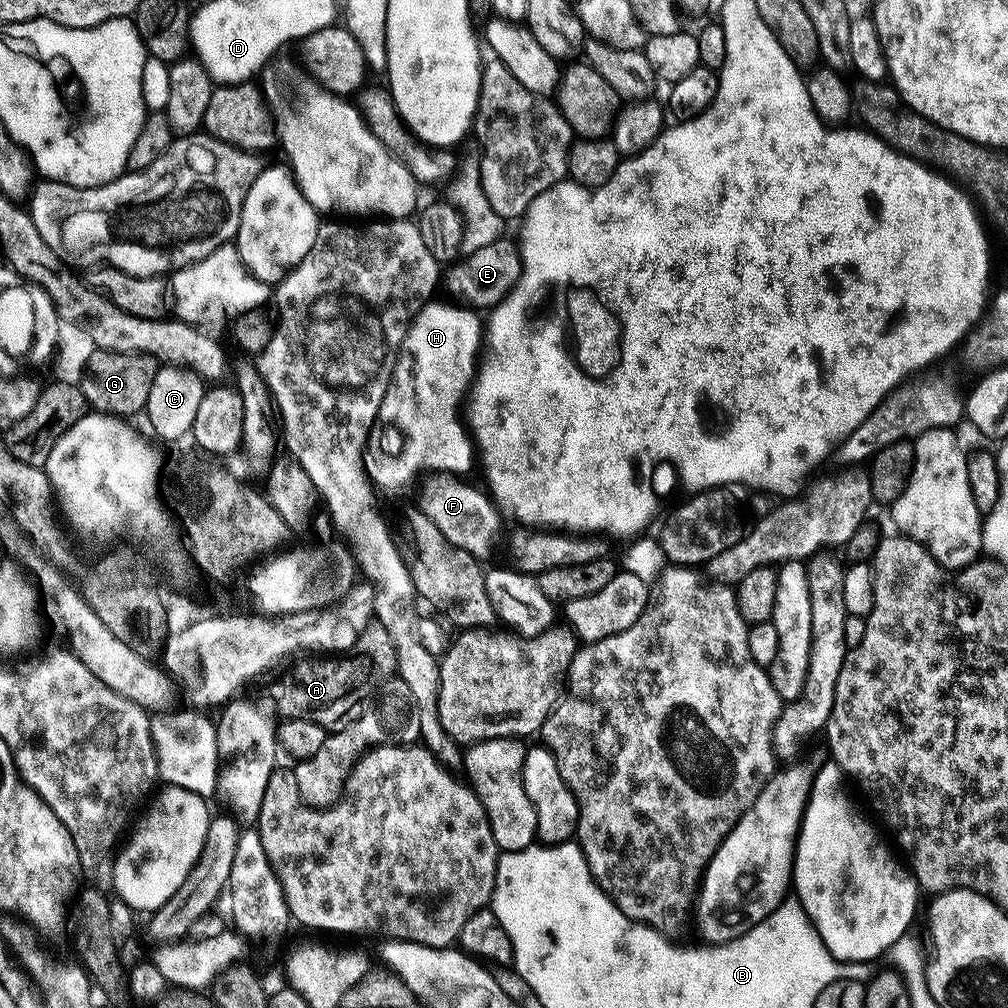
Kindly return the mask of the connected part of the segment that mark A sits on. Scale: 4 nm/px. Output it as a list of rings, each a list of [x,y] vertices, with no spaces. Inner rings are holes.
[[[375,622],[360,632],[358,650],[331,655],[325,660],[300,660],[269,686],[268,696],[276,707],[277,717],[306,718],[318,722],[330,734],[341,732],[362,715],[360,703],[367,696],[375,697],[380,685],[397,671],[394,642],[390,642],[390,634],[386,634],[383,626]]]

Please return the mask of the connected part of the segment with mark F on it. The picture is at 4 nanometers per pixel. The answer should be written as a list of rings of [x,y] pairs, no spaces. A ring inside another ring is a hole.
[[[448,472],[431,473],[422,484],[418,506],[423,513],[442,534],[446,535],[448,541],[460,549],[466,550],[471,556],[479,560],[492,550],[492,540],[500,528],[501,513],[492,499],[483,490],[462,481],[461,477]]]

